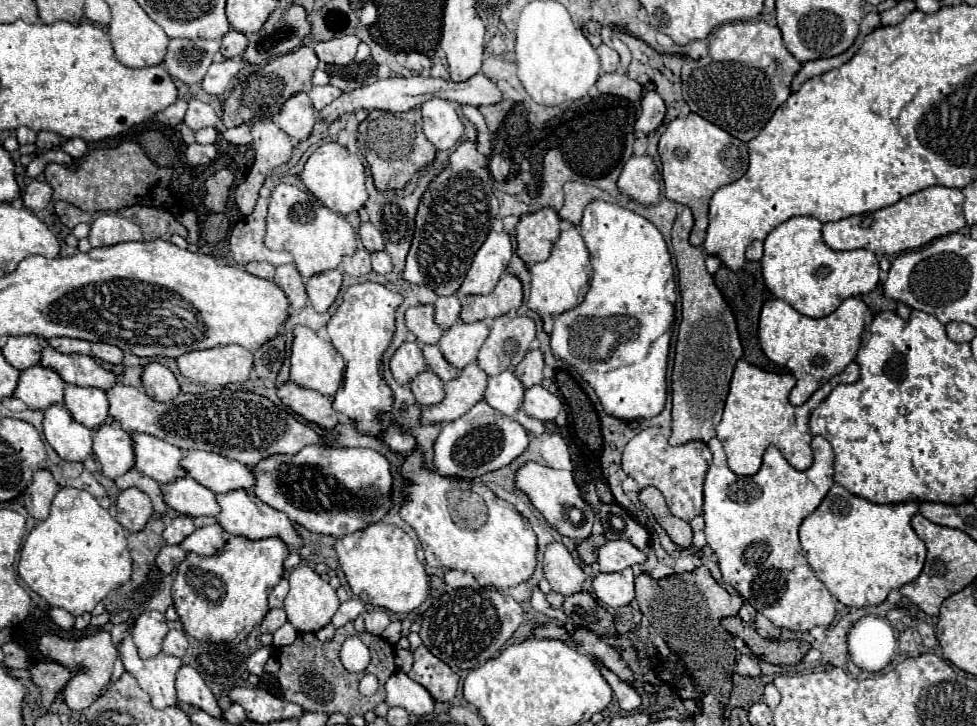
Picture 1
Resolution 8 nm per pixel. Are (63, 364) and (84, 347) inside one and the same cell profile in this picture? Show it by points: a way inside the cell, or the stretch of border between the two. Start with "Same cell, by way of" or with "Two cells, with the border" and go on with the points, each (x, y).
Two cells, with the border (45, 343), (49, 344), (51, 347), (53, 347), (53, 349), (56, 349), (61, 353), (78, 353), (83, 355), (92, 354)

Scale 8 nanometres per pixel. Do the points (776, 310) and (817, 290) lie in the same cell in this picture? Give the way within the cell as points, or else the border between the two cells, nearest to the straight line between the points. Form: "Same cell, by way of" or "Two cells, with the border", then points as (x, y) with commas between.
Two cells, with the border (774, 298), (786, 301), (793, 309), (796, 309), (801, 315), (805, 315), (805, 317), (820, 319), (836, 311), (845, 299), (861, 297)

